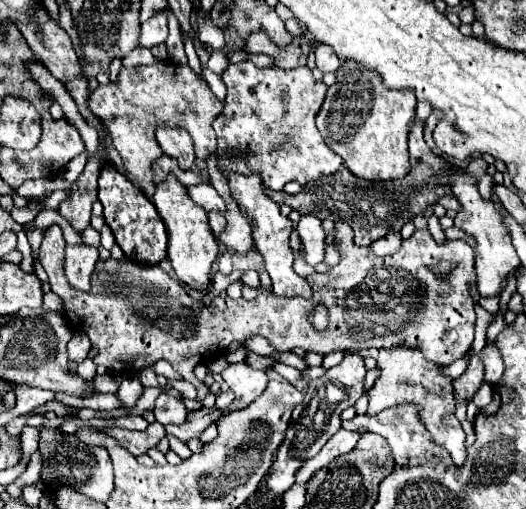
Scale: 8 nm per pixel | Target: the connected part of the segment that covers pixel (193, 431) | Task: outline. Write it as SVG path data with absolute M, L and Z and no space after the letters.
M202 408L198 411L189 411L185 424L183 424L183 426L167 426L167 434L173 434L173 436L177 436L179 440L187 442L187 440L191 440L191 438L199 438L201 432L203 432L209 424L213 424L213 420L217 420L220 417L221 415L216 416L211 414L211 410L207 408Z

